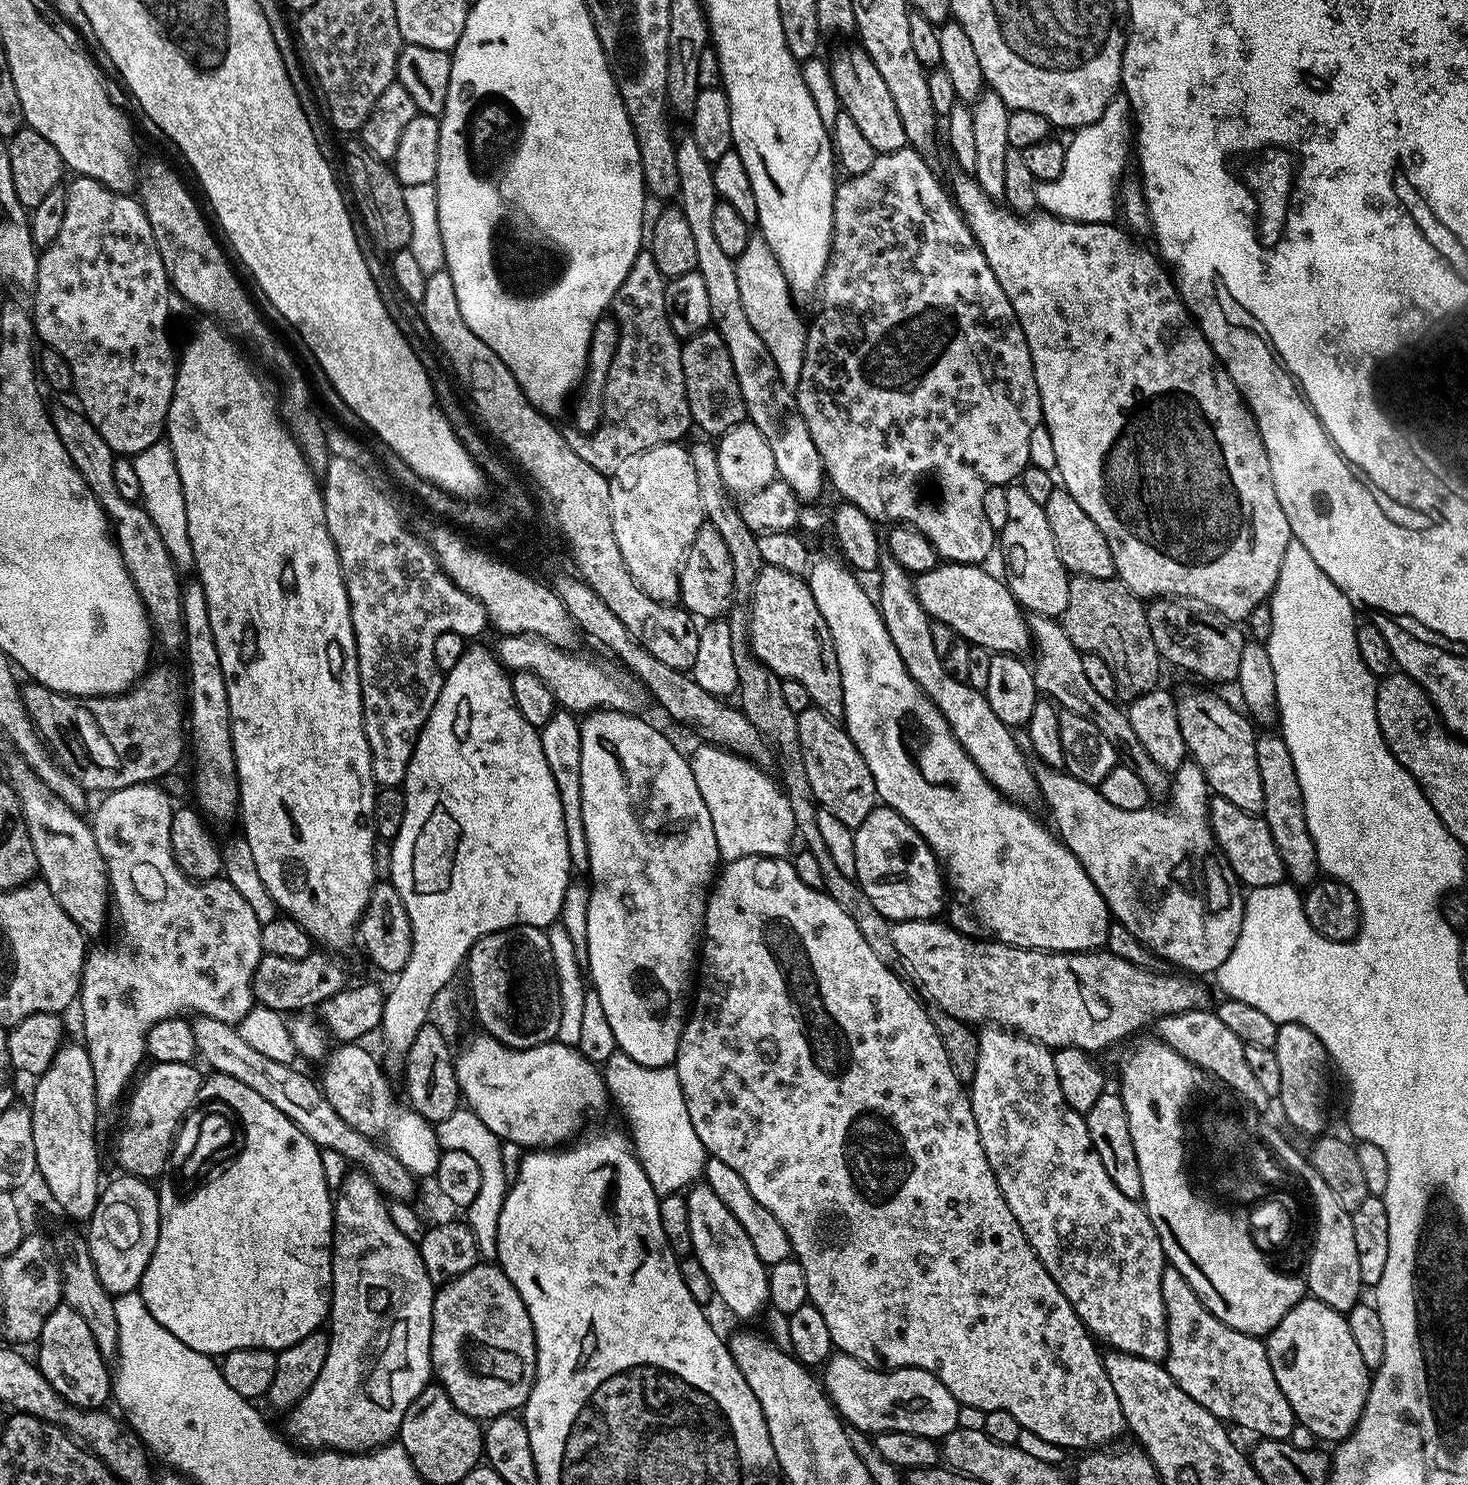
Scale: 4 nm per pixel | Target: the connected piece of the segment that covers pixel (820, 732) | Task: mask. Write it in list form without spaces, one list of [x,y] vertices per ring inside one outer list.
[[[818,707],[802,710],[796,717],[798,742],[802,742],[802,762],[806,762],[806,774],[810,778],[810,790],[819,807],[830,810],[834,818],[846,822],[853,830],[862,826],[866,818],[878,807],[878,797],[870,766],[854,746],[843,723],[831,720]]]

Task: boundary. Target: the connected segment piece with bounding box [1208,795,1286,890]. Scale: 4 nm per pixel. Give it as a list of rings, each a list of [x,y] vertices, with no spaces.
[[[1213,795],[1208,802],[1208,822],[1221,852],[1228,859],[1228,865],[1245,889],[1272,888],[1285,883],[1284,863],[1282,858],[1278,858],[1278,846],[1274,846],[1270,826],[1266,826],[1263,815],[1238,810],[1234,802],[1226,802],[1226,798]]]

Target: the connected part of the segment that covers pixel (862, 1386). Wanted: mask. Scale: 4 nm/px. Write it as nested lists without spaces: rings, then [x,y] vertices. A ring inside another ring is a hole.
[[[836,1354],[823,1369],[822,1387],[832,1407],[853,1429],[879,1434],[905,1432],[919,1436],[943,1438],[958,1427],[961,1405],[934,1374],[921,1368],[870,1368],[854,1358]]]

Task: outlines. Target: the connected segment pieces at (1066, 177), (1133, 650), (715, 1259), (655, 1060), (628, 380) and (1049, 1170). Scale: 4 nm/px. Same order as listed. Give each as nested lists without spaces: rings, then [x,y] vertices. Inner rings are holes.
[[[1117,94],[1106,106],[1098,122],[1077,128],[1066,144],[1066,166],[1053,180],[1037,183],[1036,203],[1049,216],[1077,220],[1083,224],[1103,224],[1118,212],[1118,185],[1130,160],[1130,105],[1127,96]]]
[[[1072,576],[1062,623],[1070,642],[1081,650],[1098,650],[1114,674],[1116,694],[1131,702],[1161,683],[1160,652],[1150,634],[1145,601],[1134,595],[1118,578]]]
[[[705,1184],[695,1185],[686,1196],[690,1210],[690,1238],[695,1260],[710,1274],[712,1291],[730,1311],[748,1320],[768,1304],[768,1268],[754,1254],[754,1242],[738,1226],[738,1218],[722,1206],[718,1196]]]
[[[601,710],[587,713],[580,720],[580,737],[582,738],[582,822],[586,830],[588,857],[590,866],[587,875],[590,877],[590,906],[586,914],[586,938],[588,939],[588,958],[586,972],[590,984],[602,1000],[606,1019],[614,1032],[616,1047],[625,1052],[631,1060],[651,1068],[667,1068],[675,1065],[676,1051],[680,1045],[680,1035],[684,1032],[686,1009],[690,1004],[690,989],[694,984],[694,973],[698,968],[698,949],[702,944],[704,915],[708,905],[708,894],[718,875],[721,863],[718,842],[714,838],[714,822],[710,822],[710,810],[698,794],[698,785],[694,782],[692,765],[684,756],[655,728],[639,715],[631,712],[609,712]]]
[[[641,249],[610,305],[619,334],[612,360],[606,365],[608,381],[604,384],[604,417],[601,418],[596,432],[564,432],[564,441],[570,446],[570,450],[574,450],[574,454],[578,454],[582,462],[590,462],[594,470],[606,477],[611,477],[612,472],[618,470],[618,462],[630,458],[630,454],[642,454],[642,450],[650,450],[654,446],[683,441],[683,436],[694,428],[680,357],[682,340],[674,334],[669,324],[668,308],[665,305],[666,288],[666,278],[658,270],[651,249]]]
[[[984,1026],[979,1029],[978,1054],[976,1055],[976,1069],[970,1081],[970,1099],[974,1122],[978,1126],[980,1141],[984,1147],[986,1158],[996,1175],[998,1186],[1018,1222],[1022,1226],[1022,1234],[1028,1239],[1036,1252],[1037,1258],[1044,1263],[1044,1268],[1054,1278],[1054,1282],[1062,1290],[1062,1294],[1072,1303],[1072,1308],[1078,1314],[1084,1327],[1101,1345],[1117,1352],[1125,1352],[1138,1358],[1163,1361],[1168,1355],[1168,1327],[1166,1326],[1166,1306],[1162,1302],[1162,1270],[1166,1266],[1162,1242],[1158,1238],[1158,1230],[1154,1230],[1154,1222],[1150,1222],[1147,1212],[1140,1200],[1131,1200],[1110,1182],[1110,1174],[1106,1174],[1106,1166],[1102,1166],[1102,1158],[1098,1158],[1098,1150],[1094,1150],[1094,1142],[1090,1142],[1090,1130],[1086,1126],[1084,1116],[1075,1112],[1062,1098],[1062,1086],[1058,1086],[1058,1070],[1054,1070],[1052,1052],[1039,1044],[1037,1040],[1030,1040],[999,1026]]]

